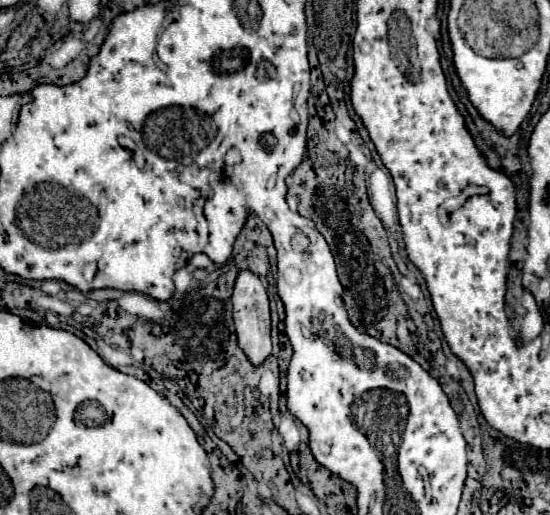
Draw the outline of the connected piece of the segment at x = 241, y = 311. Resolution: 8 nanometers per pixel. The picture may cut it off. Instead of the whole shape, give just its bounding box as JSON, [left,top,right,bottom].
[231,270,271,366]

